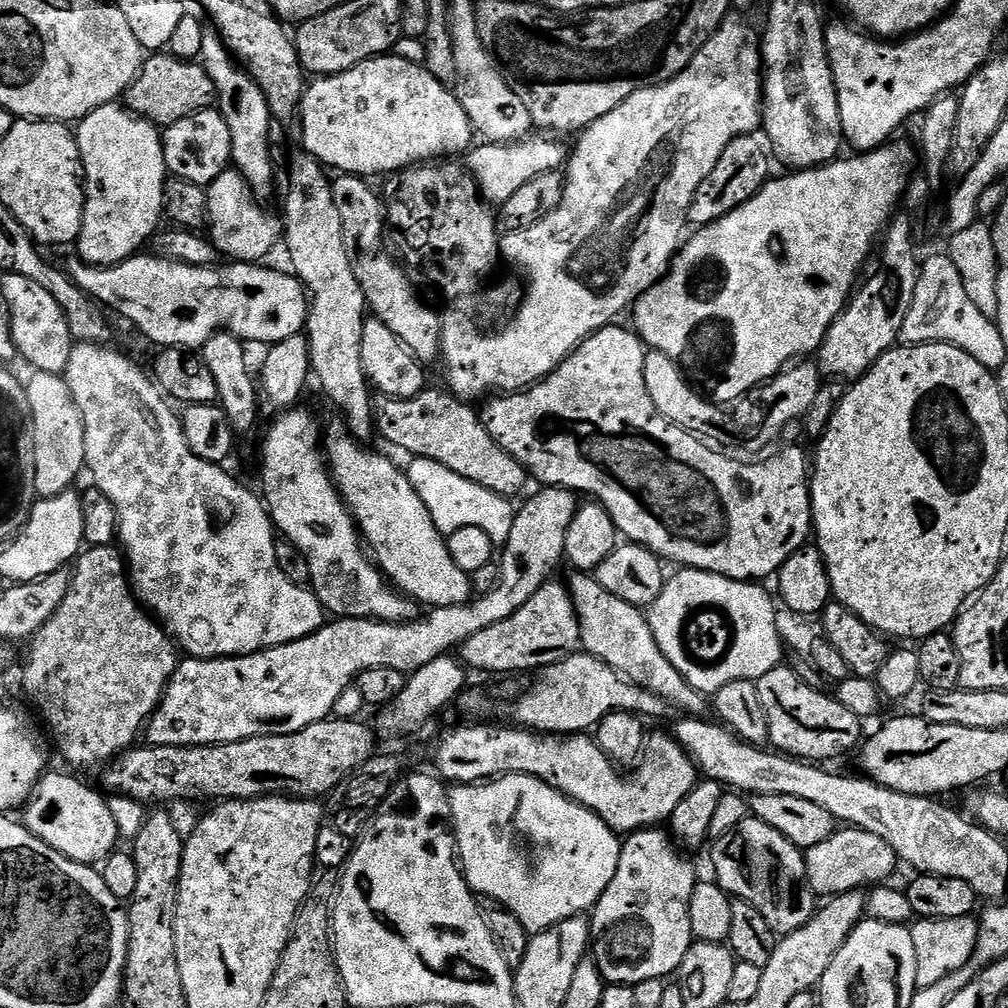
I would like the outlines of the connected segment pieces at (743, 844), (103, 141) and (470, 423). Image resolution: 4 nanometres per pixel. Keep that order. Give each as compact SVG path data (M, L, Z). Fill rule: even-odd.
M749 818L738 822L730 834L718 838L711 845L712 868L716 871L715 883L719 884L729 896L745 900L766 922L770 922L772 929L780 936L789 936L794 930L806 926L818 907L817 897L808 887L808 868L804 864L804 852L793 846L774 826L766 826L766 822Z
M113 102L94 110L79 121L75 129L76 145L80 151L82 183L84 185L84 217L82 230L74 245L79 259L99 268L121 264L137 255L144 243L151 241L161 227L164 216L164 141L157 125L136 116L123 103Z
M425 387L423 392L419 392L414 398L394 398L393 396L377 395L372 405L372 417L376 419L375 431L388 444L393 444L396 448L401 448L404 452L409 452L409 457L421 460L433 460L450 470L454 474L462 474L462 478L470 478L470 482L478 482L478 486L486 486L499 496L516 498L516 495L524 488L524 483L529 483L530 477L524 468L513 456L506 454L494 438L486 430L486 426L480 420L480 412L477 411L469 401L459 400L447 390Z

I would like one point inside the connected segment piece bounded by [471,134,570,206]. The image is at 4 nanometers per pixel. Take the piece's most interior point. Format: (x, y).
(500, 169)

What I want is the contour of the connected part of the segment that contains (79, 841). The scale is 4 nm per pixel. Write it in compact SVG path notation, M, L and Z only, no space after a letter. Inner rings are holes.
M49 771L42 775L36 783L31 796L22 808L22 823L25 828L29 828L42 842L46 842L58 854L70 858L79 864L99 865L107 856L117 851L116 840L121 839L118 826L114 822L114 814L110 814L110 806L105 797L100 797L88 784L83 784L80 780L75 780L72 776L63 776L60 772Z

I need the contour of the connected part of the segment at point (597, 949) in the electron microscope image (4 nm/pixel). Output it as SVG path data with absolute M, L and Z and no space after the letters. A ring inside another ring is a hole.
M659 827L642 828L633 832L621 843L618 870L610 878L610 886L598 898L590 913L592 938L590 956L595 960L602 978L609 984L630 984L646 982L650 978L664 980L671 974L679 973L682 958L693 946L694 937L690 930L690 894L698 882L692 864L676 853L677 845L667 831Z

